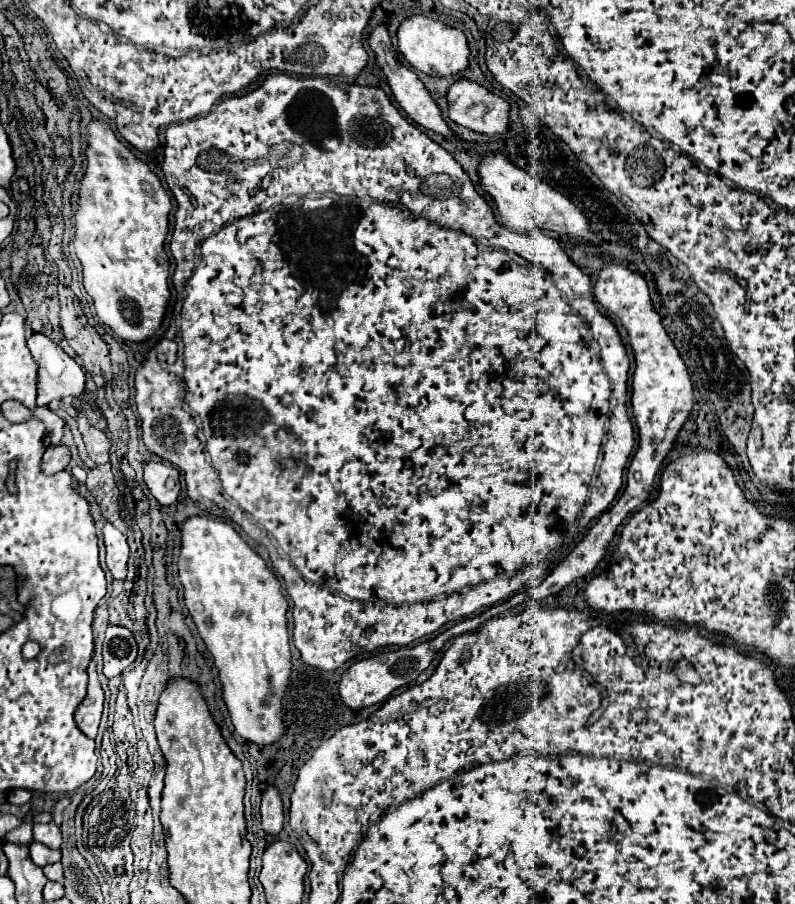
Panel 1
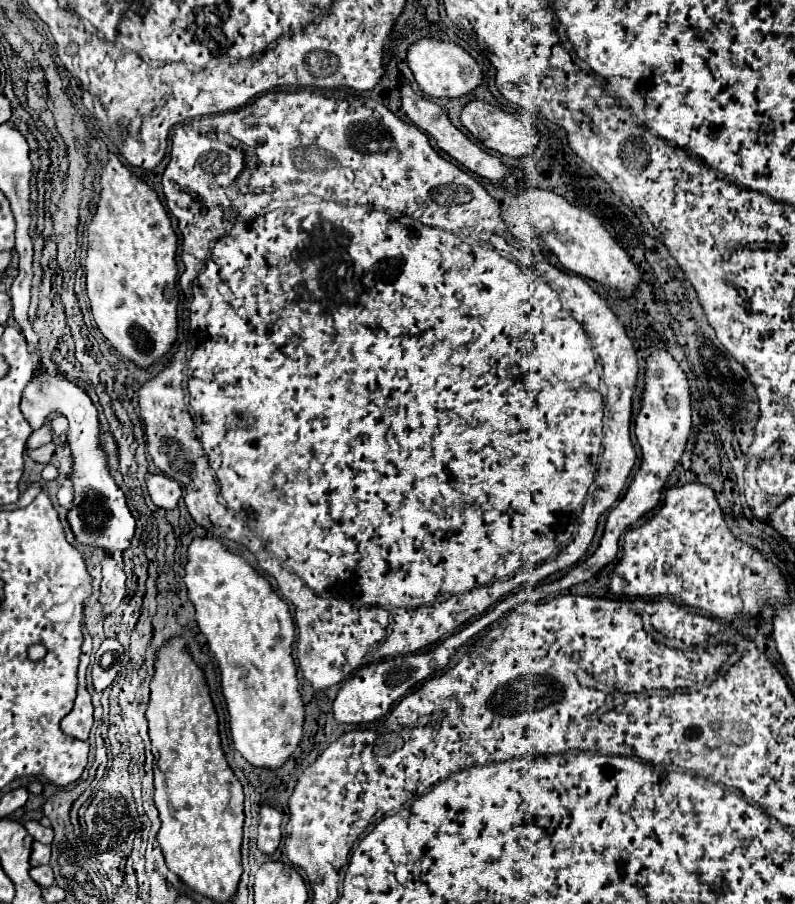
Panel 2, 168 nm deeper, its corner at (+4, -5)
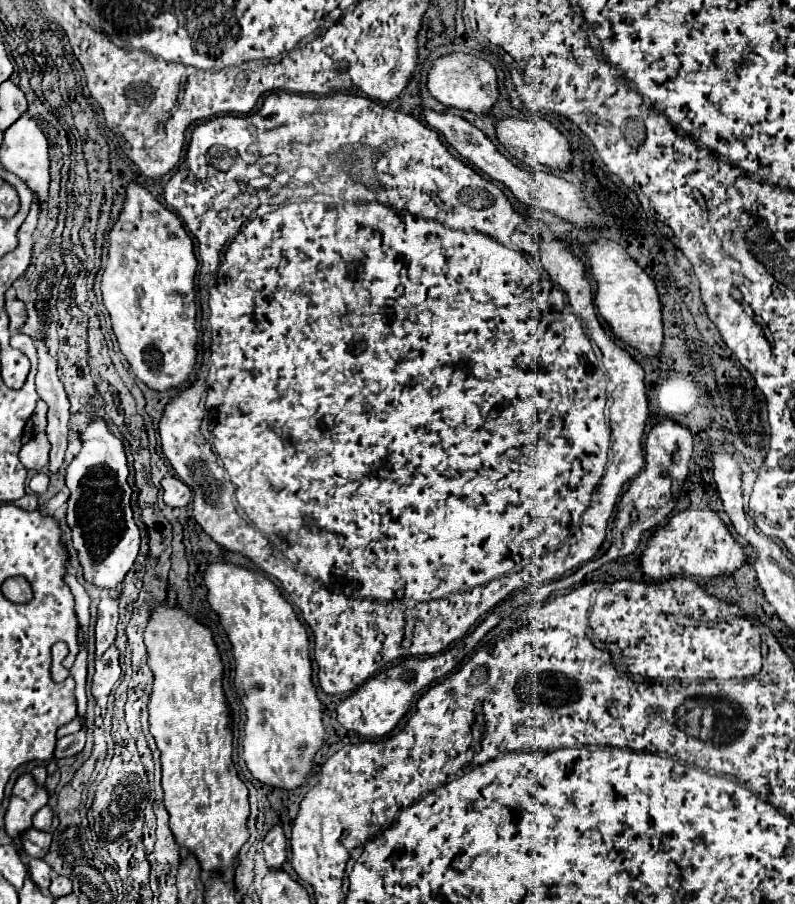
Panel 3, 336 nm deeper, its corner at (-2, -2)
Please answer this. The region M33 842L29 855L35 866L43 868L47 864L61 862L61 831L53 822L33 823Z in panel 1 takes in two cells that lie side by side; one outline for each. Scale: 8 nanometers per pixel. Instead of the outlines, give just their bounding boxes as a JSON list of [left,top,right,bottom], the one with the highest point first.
[[33,822,62,850],[29,842,61,868]]

